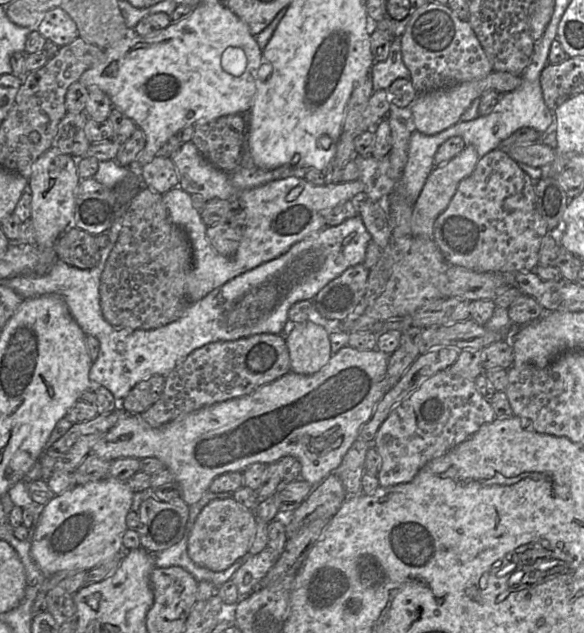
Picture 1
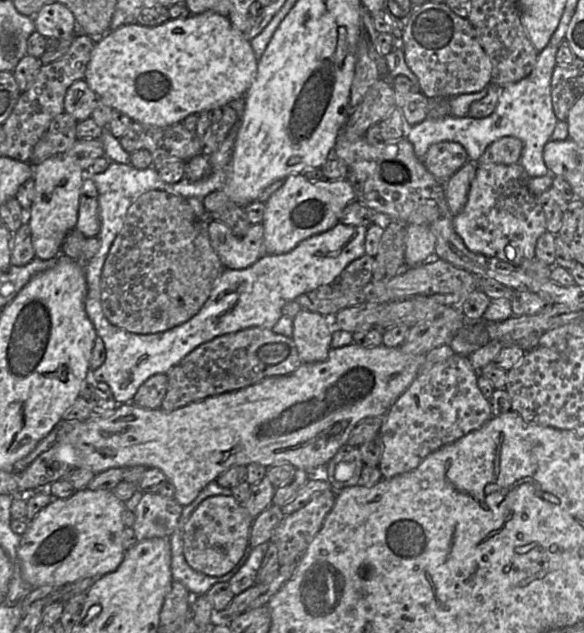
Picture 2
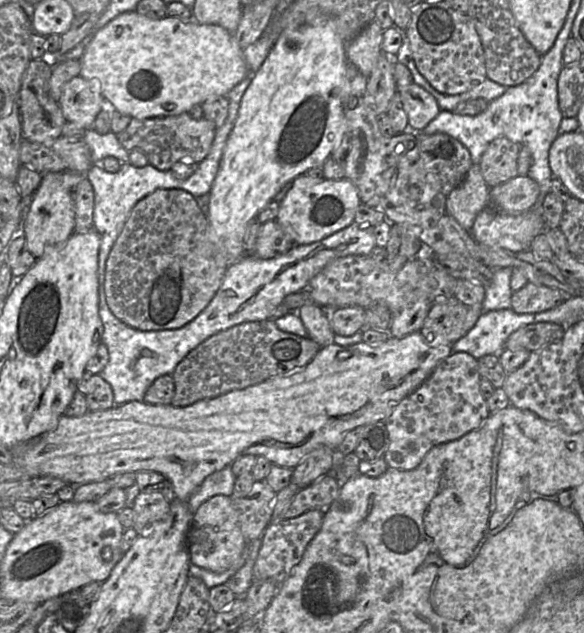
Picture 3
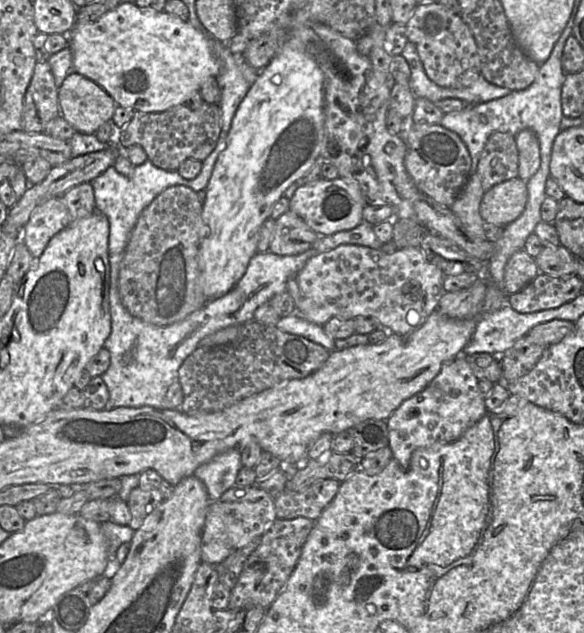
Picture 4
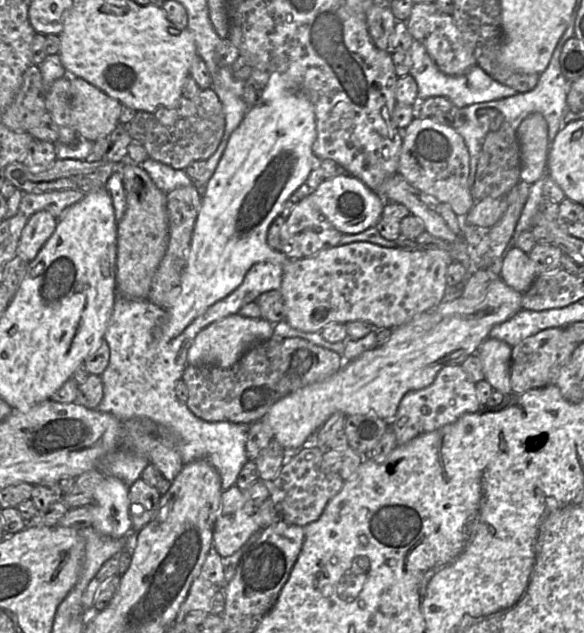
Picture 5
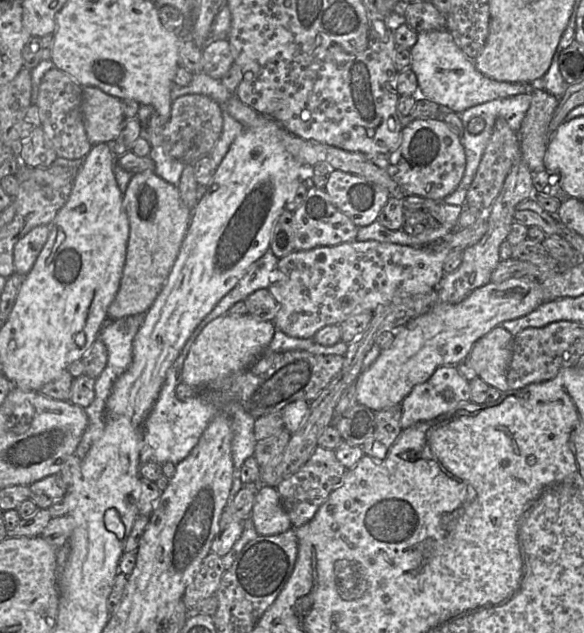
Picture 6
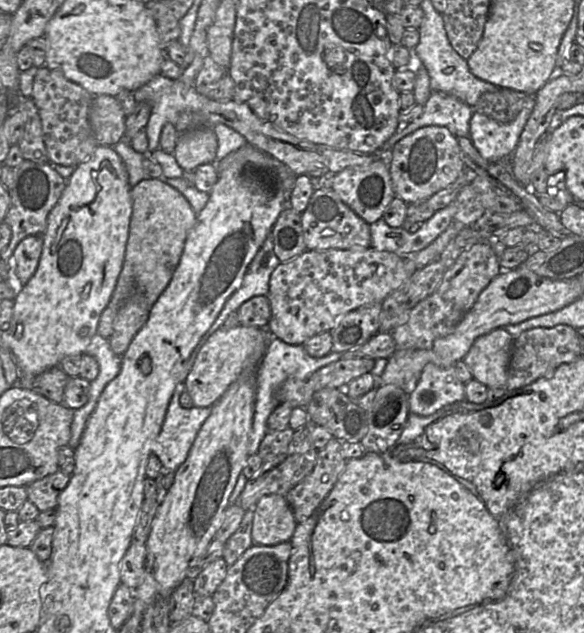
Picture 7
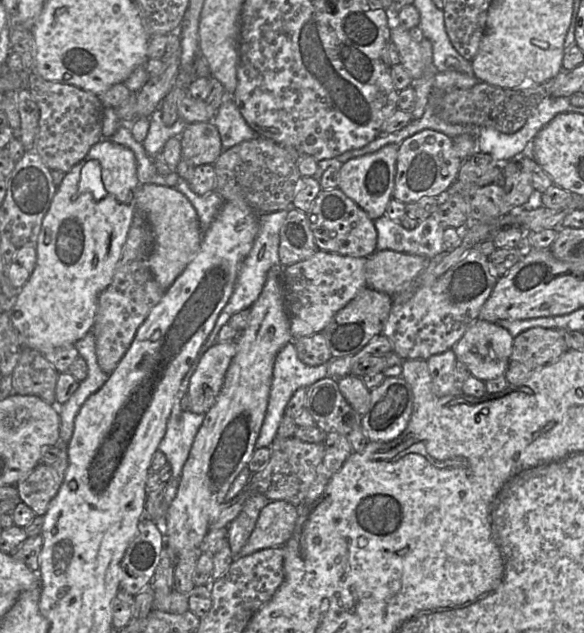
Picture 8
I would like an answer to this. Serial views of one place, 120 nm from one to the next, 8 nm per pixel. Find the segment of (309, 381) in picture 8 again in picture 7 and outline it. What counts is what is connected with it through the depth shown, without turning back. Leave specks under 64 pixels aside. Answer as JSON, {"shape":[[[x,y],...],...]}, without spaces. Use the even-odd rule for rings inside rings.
{"shape":[[[270,338],[266,353],[255,373],[255,412],[253,417],[252,430],[249,438],[248,455],[257,454],[261,441],[269,432],[267,428],[267,420],[274,409],[280,405],[279,401],[276,398],[278,387],[288,378],[304,380],[320,368],[340,359],[342,359],[342,354],[338,352],[330,352],[324,357],[314,358],[306,352],[303,345],[290,345],[278,338]]]}

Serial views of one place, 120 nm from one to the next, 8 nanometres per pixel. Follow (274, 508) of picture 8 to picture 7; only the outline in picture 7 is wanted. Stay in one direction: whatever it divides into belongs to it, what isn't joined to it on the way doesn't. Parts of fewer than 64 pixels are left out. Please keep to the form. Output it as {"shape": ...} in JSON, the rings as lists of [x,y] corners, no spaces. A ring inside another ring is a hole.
{"shape":[[[265,495],[255,505],[251,537],[253,544],[273,546],[290,542],[297,522],[285,497]]]}

